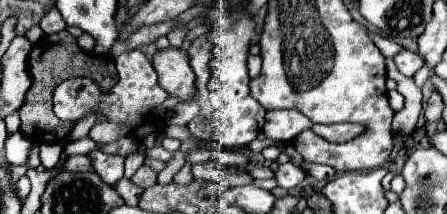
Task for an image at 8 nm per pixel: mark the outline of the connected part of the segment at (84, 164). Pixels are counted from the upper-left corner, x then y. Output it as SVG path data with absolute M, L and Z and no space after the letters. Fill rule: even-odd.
M69 156L65 166L61 170L71 170L71 172L87 172L91 170L91 160L89 156Z

